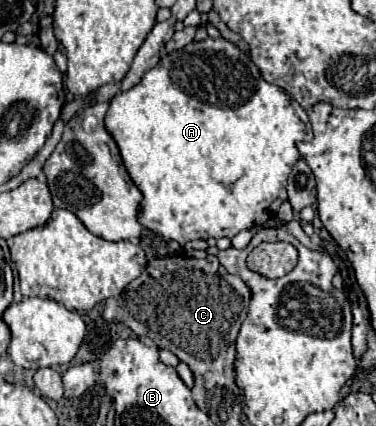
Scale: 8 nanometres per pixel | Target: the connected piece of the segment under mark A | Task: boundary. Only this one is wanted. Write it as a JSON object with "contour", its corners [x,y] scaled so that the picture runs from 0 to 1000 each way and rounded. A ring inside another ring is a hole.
{"contour":[[[548,89],[468,136],[479,141],[436,136],[351,211],[309,221],[277,277],[351,427],[383,455],[372,521],[431,563],[468,563],[479,577],[521,559],[580,563],[622,559],[644,540],[681,545],[761,469],[761,418],[798,376],[787,333],[835,315],[782,268],[761,216],[702,192],[686,155],[628,103]]]}

